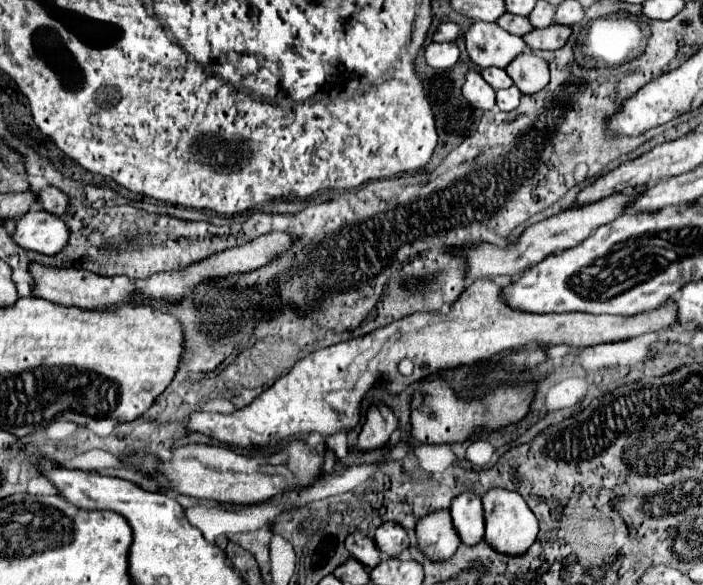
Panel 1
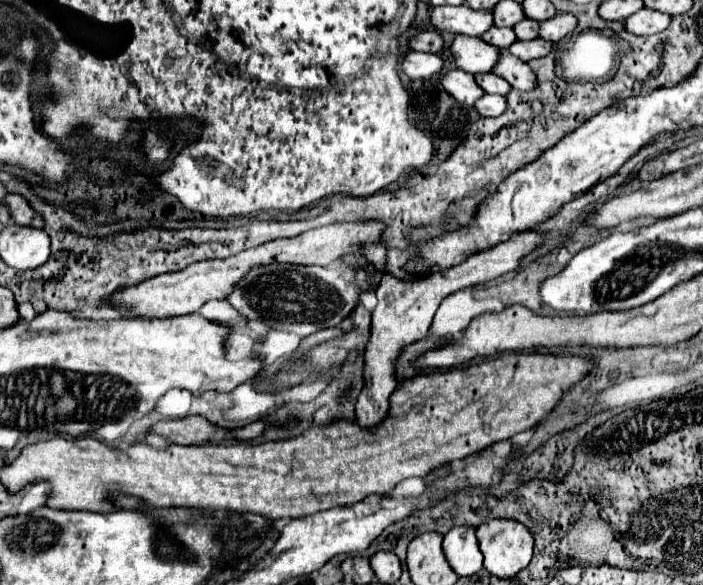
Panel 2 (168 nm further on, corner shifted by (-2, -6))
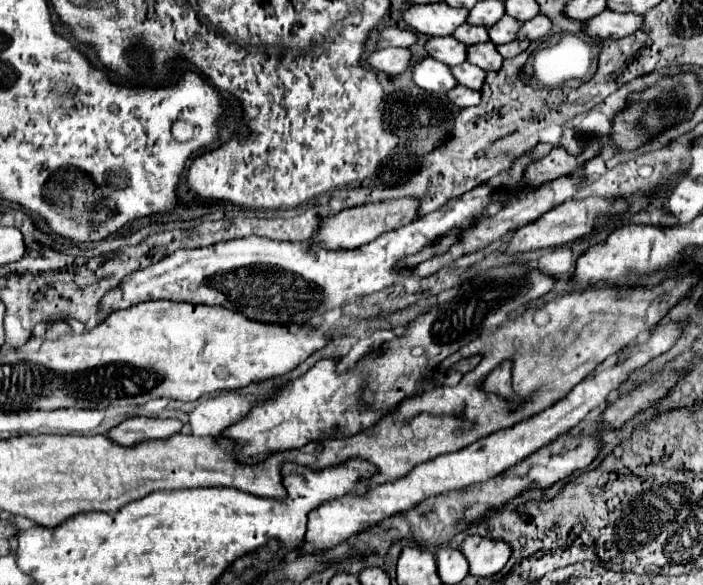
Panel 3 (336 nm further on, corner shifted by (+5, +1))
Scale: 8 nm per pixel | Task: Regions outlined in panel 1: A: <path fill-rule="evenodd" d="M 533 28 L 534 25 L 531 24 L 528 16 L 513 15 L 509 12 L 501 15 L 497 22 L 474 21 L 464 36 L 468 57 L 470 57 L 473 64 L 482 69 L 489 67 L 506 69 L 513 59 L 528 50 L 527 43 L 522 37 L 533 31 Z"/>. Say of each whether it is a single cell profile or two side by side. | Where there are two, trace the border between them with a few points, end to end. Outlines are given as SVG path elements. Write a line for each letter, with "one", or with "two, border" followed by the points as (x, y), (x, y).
A: two, border (495, 22), (510, 33), (516, 34), (521, 38)

